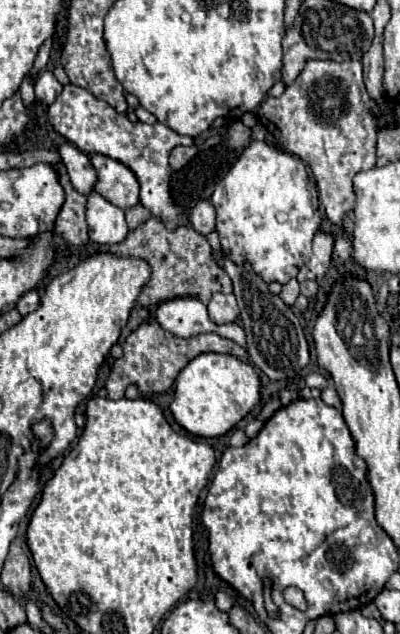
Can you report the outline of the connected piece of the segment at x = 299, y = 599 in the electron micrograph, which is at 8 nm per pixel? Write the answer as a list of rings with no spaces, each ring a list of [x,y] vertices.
[[[293,586],[286,588],[283,592],[283,596],[286,602],[297,609],[301,611],[305,611],[307,609],[307,603],[304,600],[304,595],[298,588]]]

